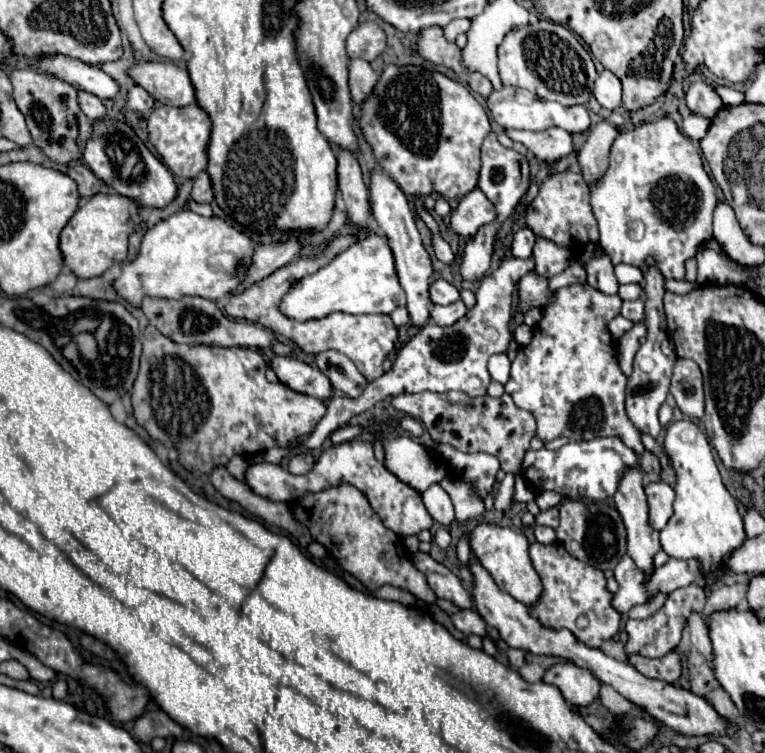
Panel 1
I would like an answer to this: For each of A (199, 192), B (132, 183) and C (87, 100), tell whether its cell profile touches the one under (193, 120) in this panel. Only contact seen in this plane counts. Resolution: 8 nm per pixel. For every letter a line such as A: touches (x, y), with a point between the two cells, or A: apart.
A: touches (199, 173)
B: touches (169, 169)
C: apart

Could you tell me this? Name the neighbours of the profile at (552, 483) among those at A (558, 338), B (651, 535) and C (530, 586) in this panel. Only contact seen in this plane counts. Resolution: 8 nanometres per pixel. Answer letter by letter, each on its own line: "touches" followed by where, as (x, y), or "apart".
A: touches (608, 436)
B: touches (621, 480)
C: apart

